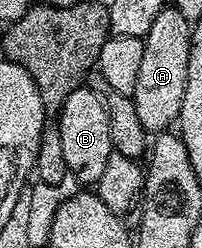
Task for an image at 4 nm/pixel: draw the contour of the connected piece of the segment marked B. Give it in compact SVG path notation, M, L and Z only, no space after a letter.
M88 86L71 90L71 94L67 94L60 106L59 115L61 117L57 120L57 140L61 143L59 154L67 172L74 175L81 186L96 185L107 166L107 158L111 158L114 151L107 110L99 94L92 92Z

